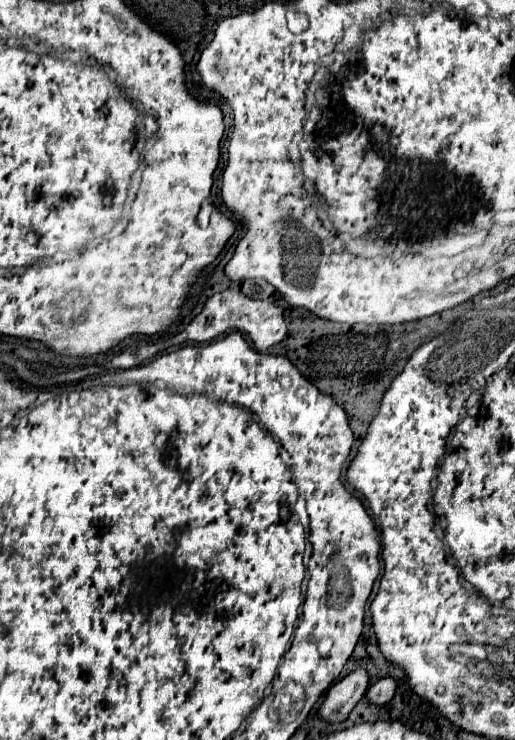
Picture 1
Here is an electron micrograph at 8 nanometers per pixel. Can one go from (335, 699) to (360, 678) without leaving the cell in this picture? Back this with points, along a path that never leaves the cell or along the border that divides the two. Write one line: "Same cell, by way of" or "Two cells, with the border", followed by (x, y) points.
Same cell, by way of (350, 684)

